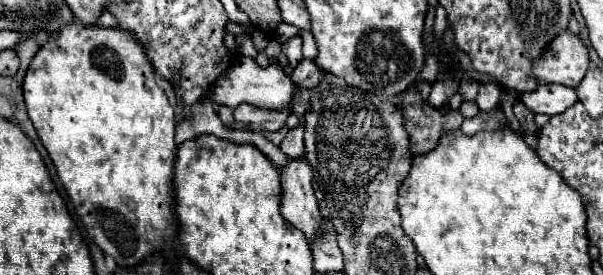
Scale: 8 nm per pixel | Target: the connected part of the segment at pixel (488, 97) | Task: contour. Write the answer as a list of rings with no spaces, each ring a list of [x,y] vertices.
[[[482,83],[476,98],[476,103],[481,111],[489,112],[499,106],[502,91],[496,83]]]

